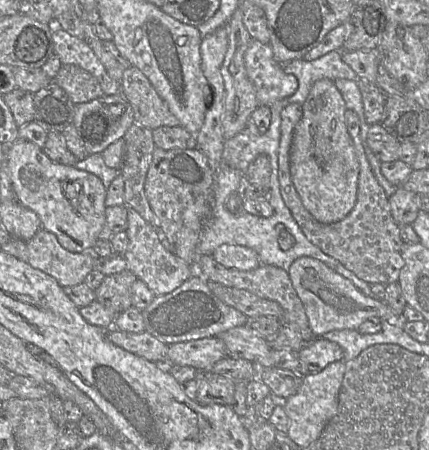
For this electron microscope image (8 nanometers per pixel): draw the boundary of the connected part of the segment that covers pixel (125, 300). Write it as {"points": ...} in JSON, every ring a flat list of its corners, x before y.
{"points":[[129,270,105,276,95,289,96,300,119,314,132,306,132,286,138,278]]}

